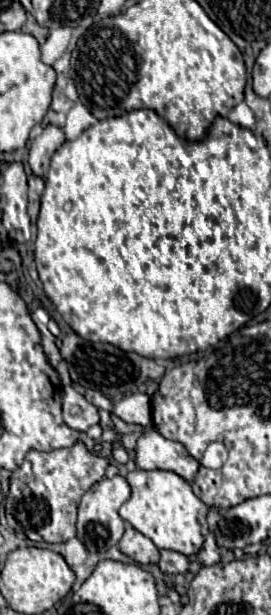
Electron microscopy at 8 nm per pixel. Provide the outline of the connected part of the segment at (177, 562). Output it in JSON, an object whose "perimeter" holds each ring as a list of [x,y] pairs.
{"perimeter":[[[160,550],[160,562],[158,562],[160,570],[164,574],[184,574],[190,566],[188,558],[182,556],[180,552],[174,550]]]}

